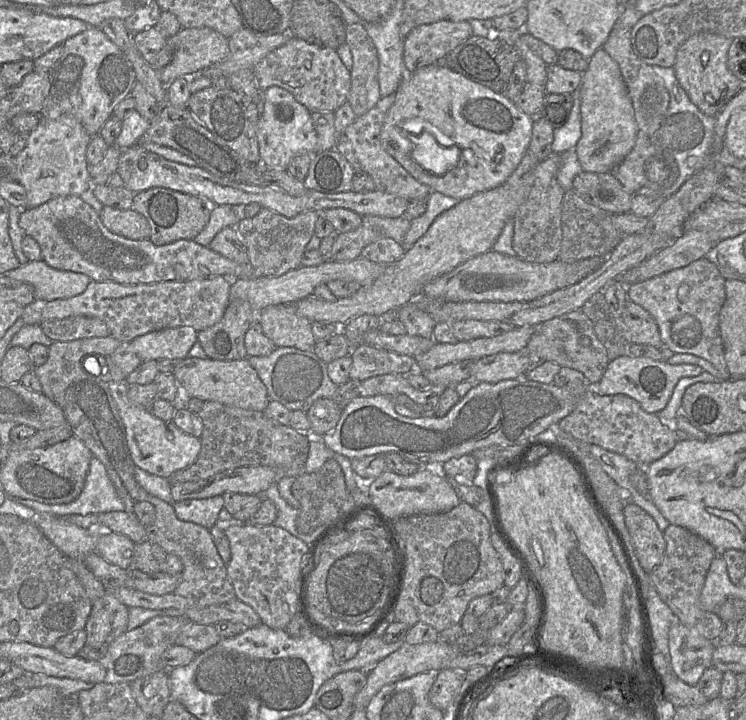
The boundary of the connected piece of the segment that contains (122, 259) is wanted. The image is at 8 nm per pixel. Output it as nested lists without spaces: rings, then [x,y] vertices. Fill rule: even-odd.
[[[80,196],[54,198],[38,207],[25,208],[19,225],[40,245],[42,260],[58,270],[82,273],[94,281],[149,284],[190,281],[224,276],[230,279],[258,277],[250,262],[237,263],[192,240],[156,246],[149,239],[131,240],[108,230],[99,214]]]

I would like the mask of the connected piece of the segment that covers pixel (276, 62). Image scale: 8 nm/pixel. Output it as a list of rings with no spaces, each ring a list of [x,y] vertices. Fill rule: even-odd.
[[[294,36],[268,53],[254,65],[252,71],[260,89],[272,86],[284,88],[311,113],[335,112],[348,100],[351,88],[350,70],[335,49],[311,44]]]

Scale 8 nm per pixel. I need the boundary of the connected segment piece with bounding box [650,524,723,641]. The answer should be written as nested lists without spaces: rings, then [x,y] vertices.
[[[670,524],[663,532],[666,542],[665,554],[660,565],[650,573],[650,579],[660,598],[668,605],[678,621],[710,641],[717,641],[723,621],[713,612],[703,609],[700,595],[715,548],[689,530]]]

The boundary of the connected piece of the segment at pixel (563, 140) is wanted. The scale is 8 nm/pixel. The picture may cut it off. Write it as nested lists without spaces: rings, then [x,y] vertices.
[[[579,88],[572,93],[572,96],[574,102],[568,121],[562,127],[554,130],[551,154],[560,155],[565,151],[575,149],[581,138],[581,94]]]

